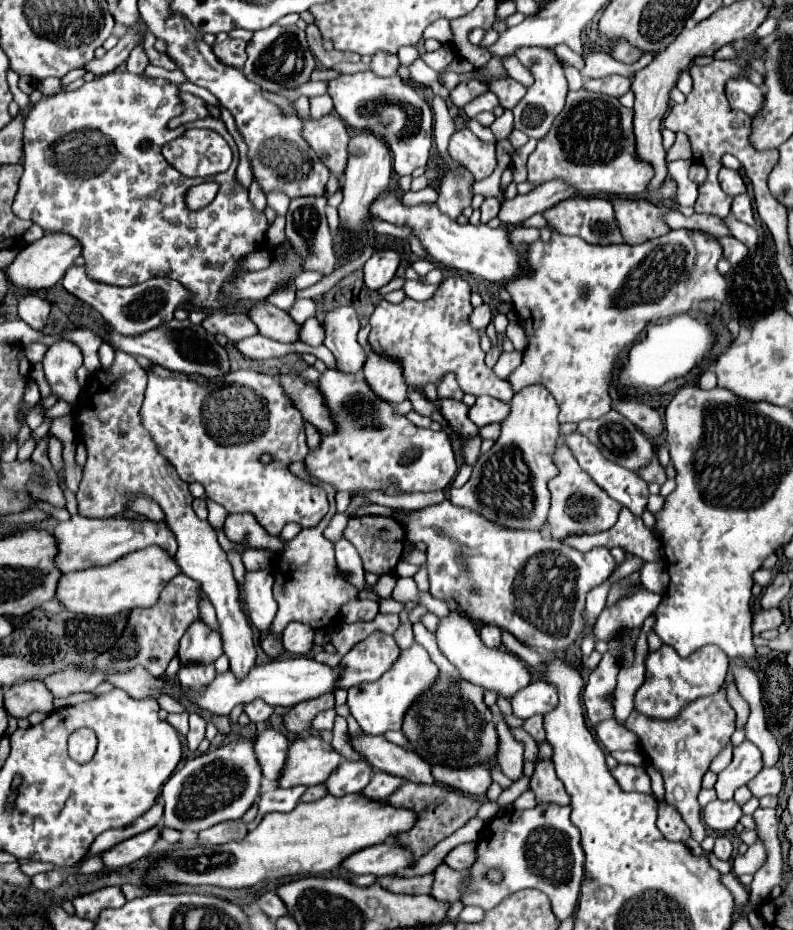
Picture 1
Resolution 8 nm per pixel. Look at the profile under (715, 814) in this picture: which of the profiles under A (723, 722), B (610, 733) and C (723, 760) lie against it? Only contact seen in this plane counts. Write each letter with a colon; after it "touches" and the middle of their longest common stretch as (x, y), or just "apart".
A: touches (701, 818)
B: apart
C: apart

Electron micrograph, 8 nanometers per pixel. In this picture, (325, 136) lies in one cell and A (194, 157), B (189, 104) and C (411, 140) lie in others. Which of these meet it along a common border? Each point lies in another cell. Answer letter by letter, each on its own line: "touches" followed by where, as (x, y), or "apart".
A: apart
B: apart
C: touches (341, 120)

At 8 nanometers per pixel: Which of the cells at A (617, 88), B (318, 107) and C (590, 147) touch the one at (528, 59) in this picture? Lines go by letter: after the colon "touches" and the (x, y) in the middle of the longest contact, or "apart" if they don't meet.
A: apart
B: apart
C: touches (556, 118)

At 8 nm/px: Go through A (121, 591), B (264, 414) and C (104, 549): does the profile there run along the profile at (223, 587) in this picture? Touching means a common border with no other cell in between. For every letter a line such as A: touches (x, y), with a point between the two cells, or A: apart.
A: touches (177, 563)
B: touches (152, 436)
C: touches (174, 536)

